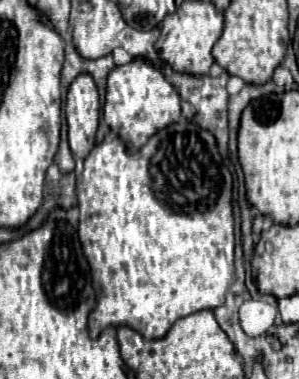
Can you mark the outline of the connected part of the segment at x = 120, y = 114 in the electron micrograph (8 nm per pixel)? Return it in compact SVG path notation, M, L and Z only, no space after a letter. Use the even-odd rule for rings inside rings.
M135 58L133 62L111 70L103 118L127 146L129 154L135 154L155 132L177 122L179 116L181 116L181 98L157 68L149 66L141 58Z

